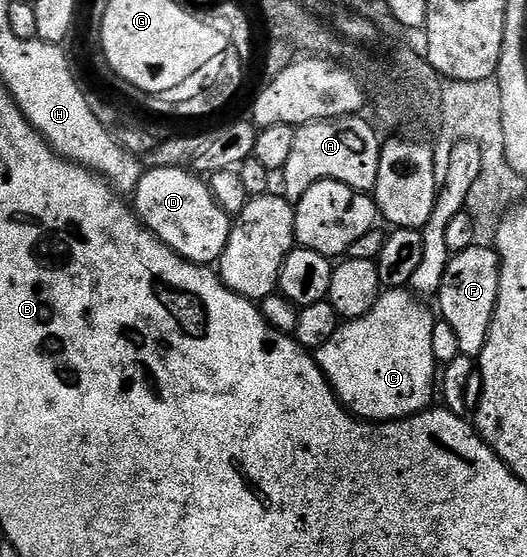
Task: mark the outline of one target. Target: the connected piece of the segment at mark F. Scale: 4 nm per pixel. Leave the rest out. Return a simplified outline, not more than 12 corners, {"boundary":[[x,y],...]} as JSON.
{"boundary":[[454,254],[438,316],[478,358],[499,302],[499,254]]}

